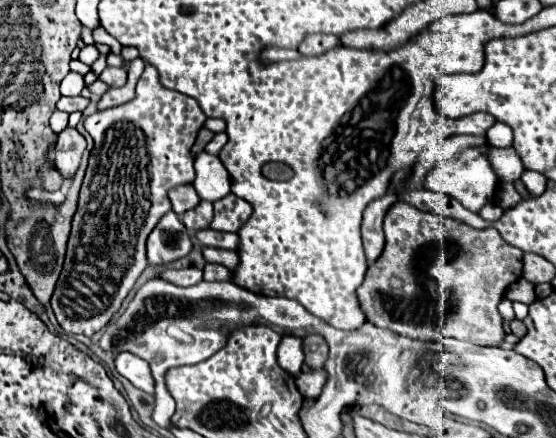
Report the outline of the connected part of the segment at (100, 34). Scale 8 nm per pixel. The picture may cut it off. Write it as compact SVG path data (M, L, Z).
M98 27L93 30L92 35L96 44L106 44L106 46L110 46L110 48L112 48L112 52L114 52L114 54L120 54L120 50L122 50L120 42L118 42L118 40L116 40L114 37L110 36L105 29Z

